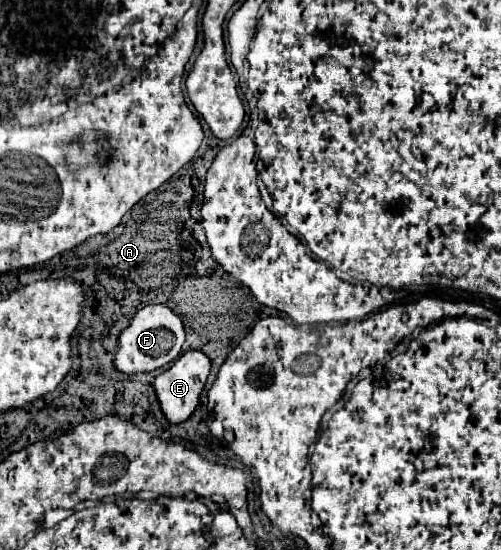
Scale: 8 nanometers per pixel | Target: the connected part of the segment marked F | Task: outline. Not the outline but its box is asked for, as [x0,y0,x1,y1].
[113,305,185,373]

